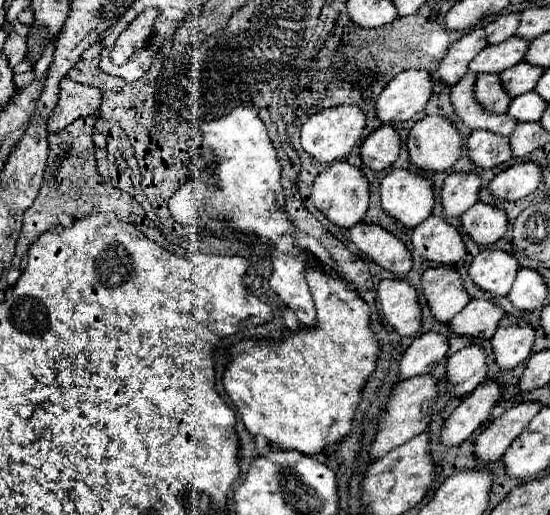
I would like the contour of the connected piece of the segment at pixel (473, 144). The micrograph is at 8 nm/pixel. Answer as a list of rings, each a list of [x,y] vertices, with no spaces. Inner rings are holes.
[[[472,132],[466,146],[468,146],[470,162],[484,170],[512,160],[512,152],[506,136],[496,136],[492,132]]]

